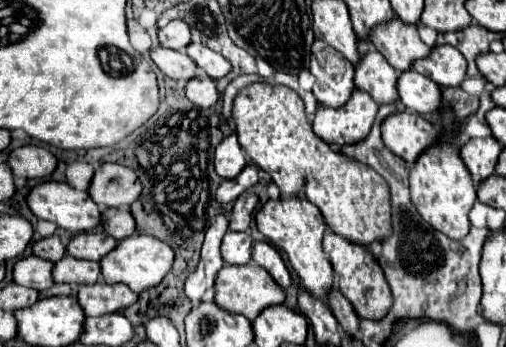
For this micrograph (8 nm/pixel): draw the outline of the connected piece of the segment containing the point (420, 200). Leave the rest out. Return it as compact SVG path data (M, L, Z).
M442 137L442 143L430 147L422 153L416 165L410 171L410 199L418 209L420 217L430 223L436 231L442 231L446 237L460 241L470 231L468 213L476 201L476 189L472 177L460 157L460 151Z

